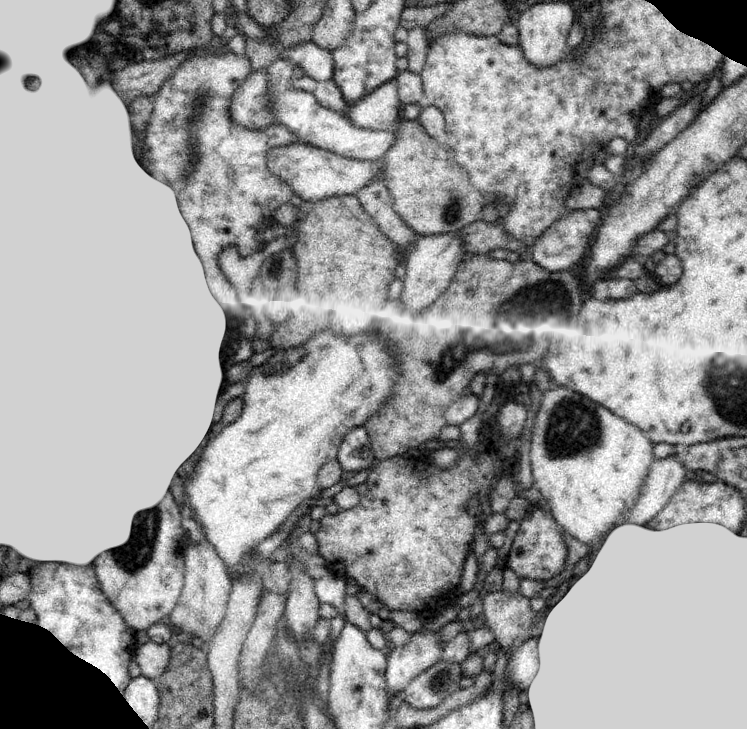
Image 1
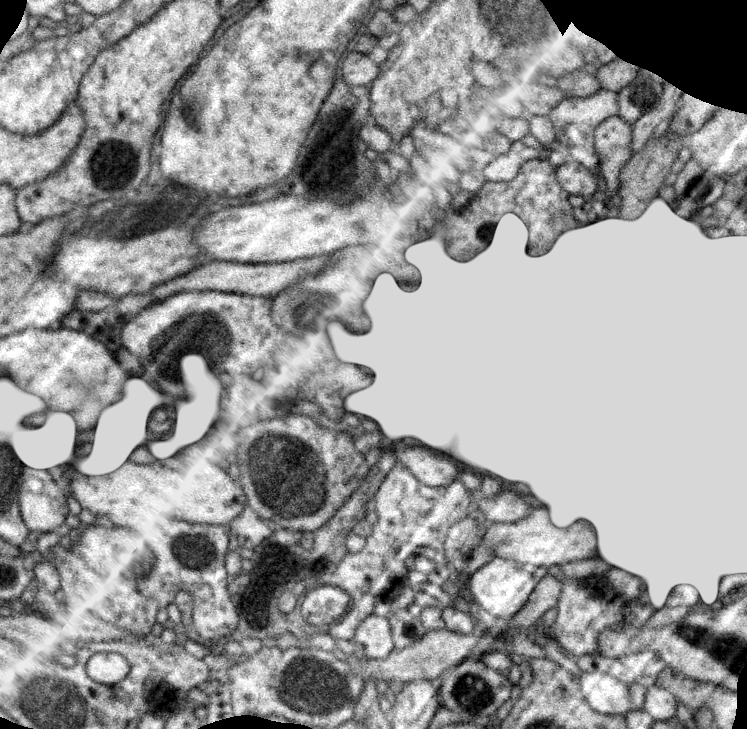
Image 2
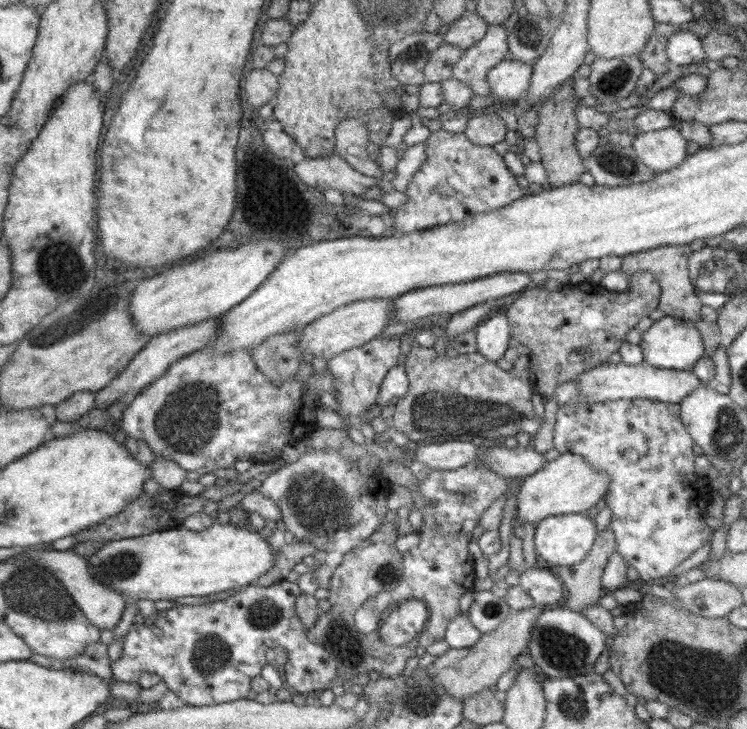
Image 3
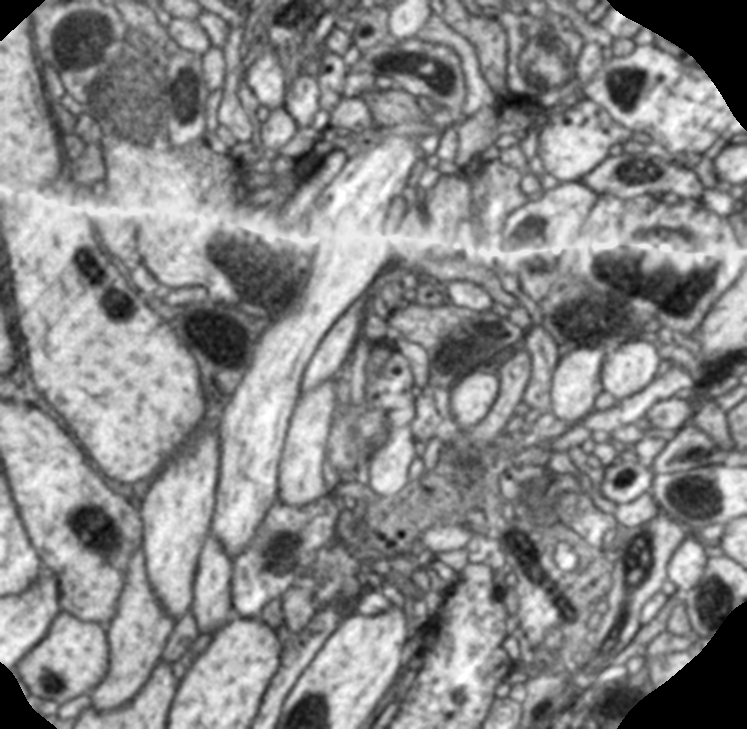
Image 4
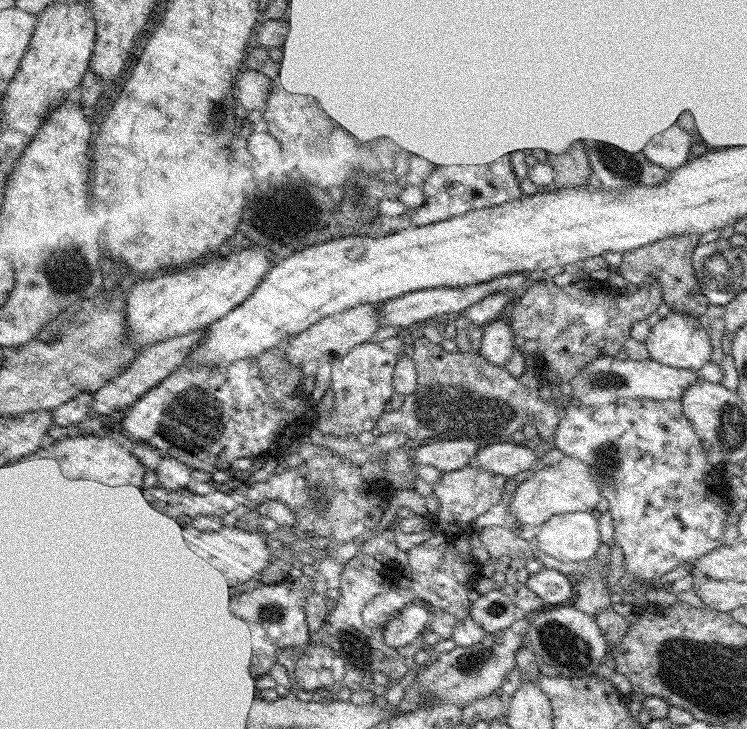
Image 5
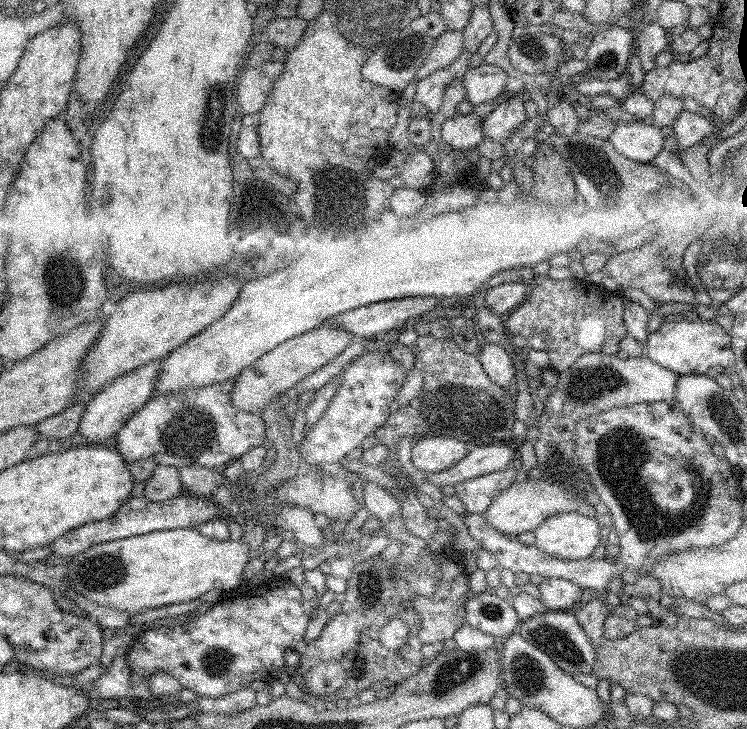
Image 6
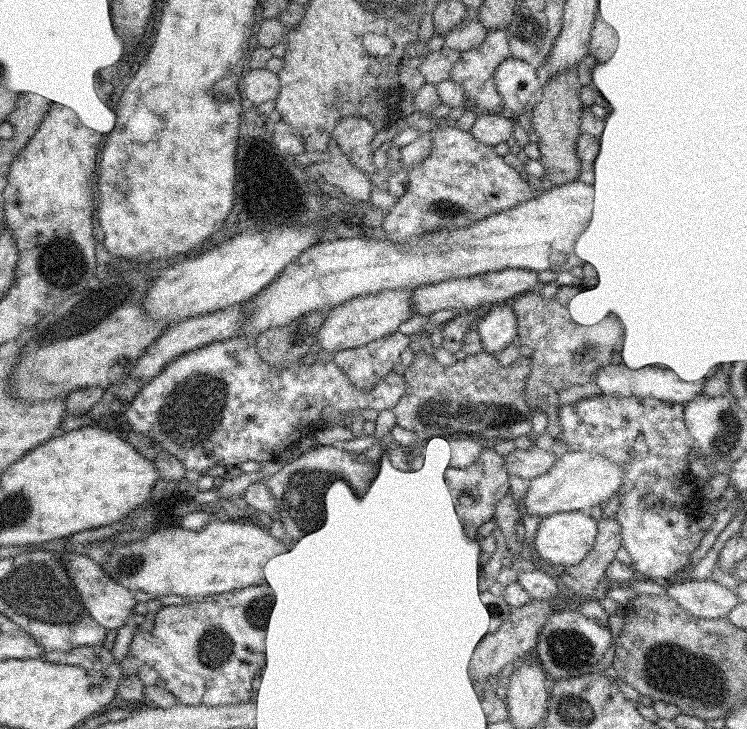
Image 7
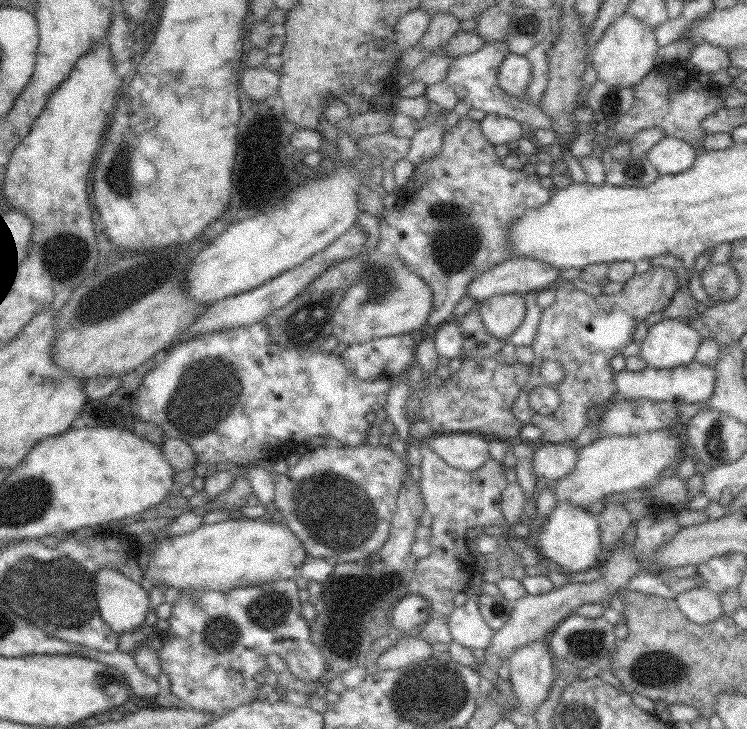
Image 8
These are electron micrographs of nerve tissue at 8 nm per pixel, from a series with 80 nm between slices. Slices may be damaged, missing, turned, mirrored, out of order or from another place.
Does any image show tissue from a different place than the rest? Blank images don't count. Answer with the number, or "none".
1

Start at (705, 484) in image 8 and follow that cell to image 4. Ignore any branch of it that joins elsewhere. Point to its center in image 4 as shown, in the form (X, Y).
(734, 164)

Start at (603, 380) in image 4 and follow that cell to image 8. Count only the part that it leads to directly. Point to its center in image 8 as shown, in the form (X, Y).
(571, 537)

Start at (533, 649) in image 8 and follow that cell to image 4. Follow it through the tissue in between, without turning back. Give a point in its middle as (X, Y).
(744, 540)

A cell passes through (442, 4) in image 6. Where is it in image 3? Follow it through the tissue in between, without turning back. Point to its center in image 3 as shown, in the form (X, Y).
(463, 33)

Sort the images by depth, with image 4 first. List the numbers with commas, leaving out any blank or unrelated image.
4, 6, 5, 3, 7, 2, 8

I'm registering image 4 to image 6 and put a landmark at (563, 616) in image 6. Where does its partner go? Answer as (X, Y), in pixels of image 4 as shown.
(682, 430)

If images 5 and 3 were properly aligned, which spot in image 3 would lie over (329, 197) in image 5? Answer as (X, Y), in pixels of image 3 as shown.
(321, 199)

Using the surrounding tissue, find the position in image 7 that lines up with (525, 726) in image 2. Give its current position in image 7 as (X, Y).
(638, 660)

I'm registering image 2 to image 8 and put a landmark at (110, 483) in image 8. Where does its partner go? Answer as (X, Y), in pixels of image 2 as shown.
(79, 391)

